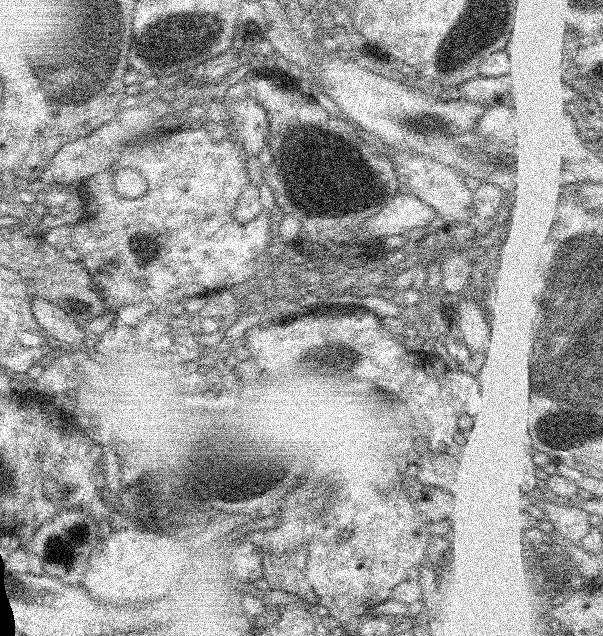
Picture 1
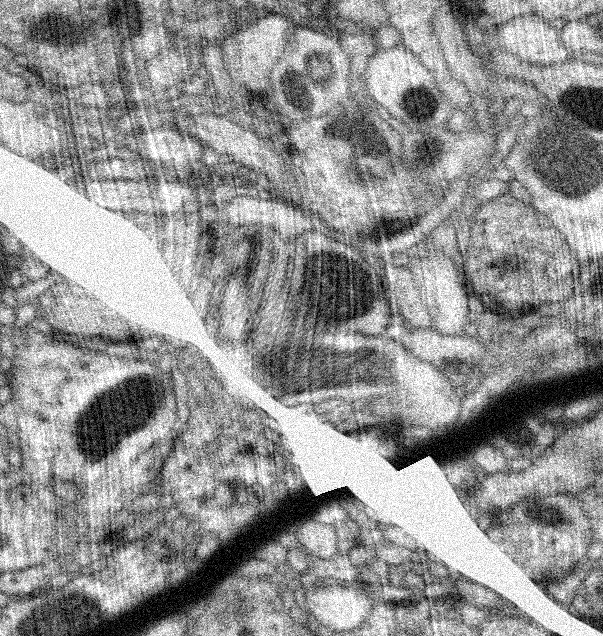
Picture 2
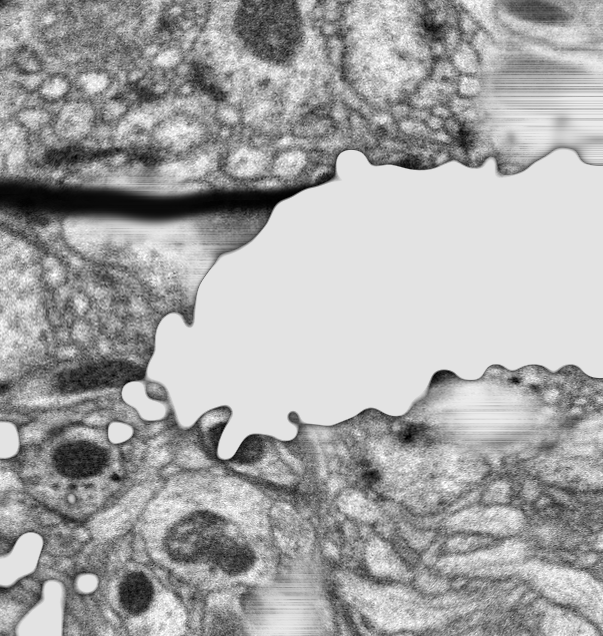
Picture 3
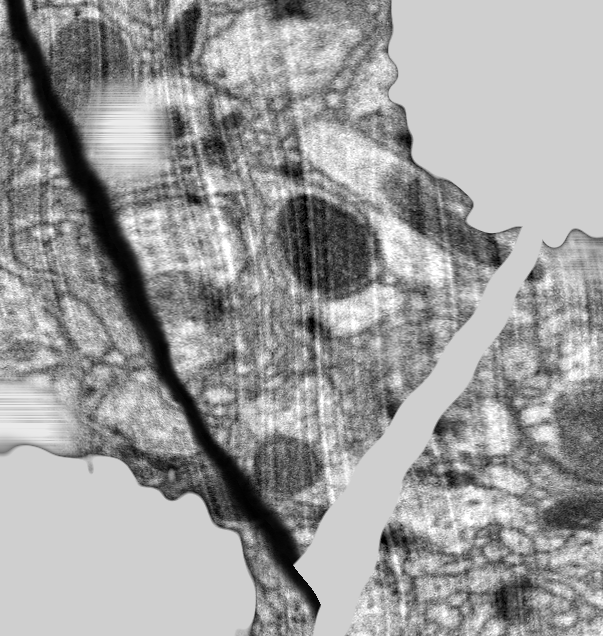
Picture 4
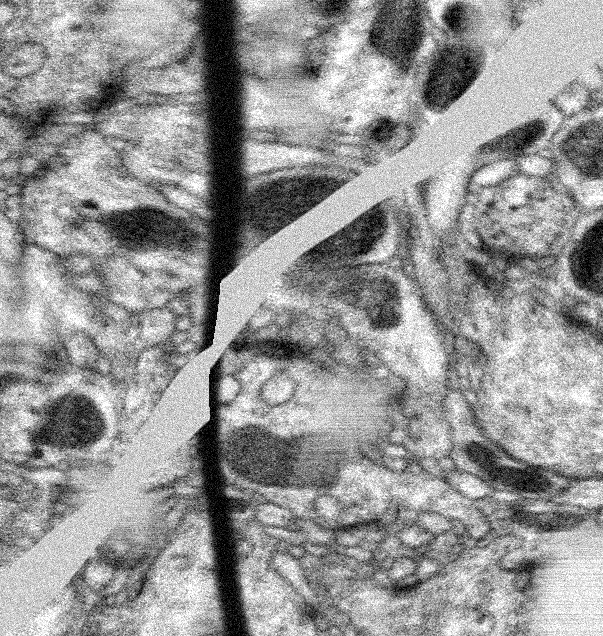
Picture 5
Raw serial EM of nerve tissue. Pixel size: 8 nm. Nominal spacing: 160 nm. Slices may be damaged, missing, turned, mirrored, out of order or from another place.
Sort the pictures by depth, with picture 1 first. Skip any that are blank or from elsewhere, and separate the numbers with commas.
1, 4, 5, 2, 3

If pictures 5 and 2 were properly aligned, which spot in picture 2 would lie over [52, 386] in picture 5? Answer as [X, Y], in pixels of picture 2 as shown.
[55, 586]

